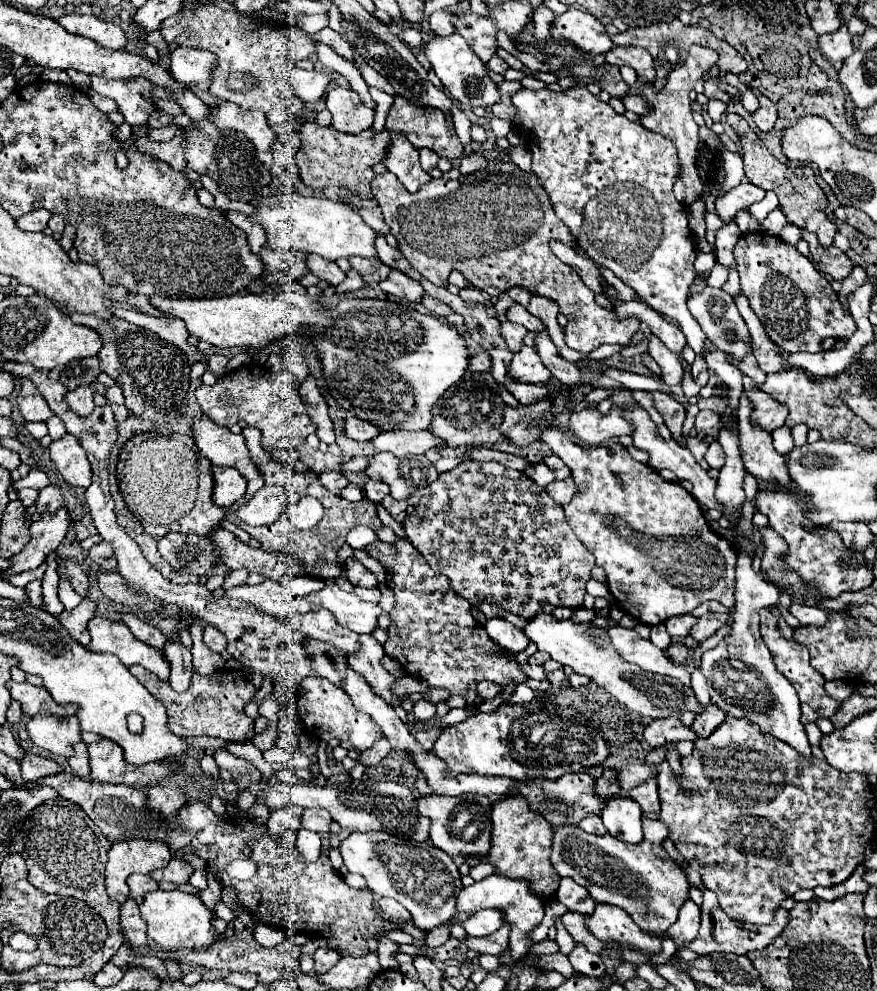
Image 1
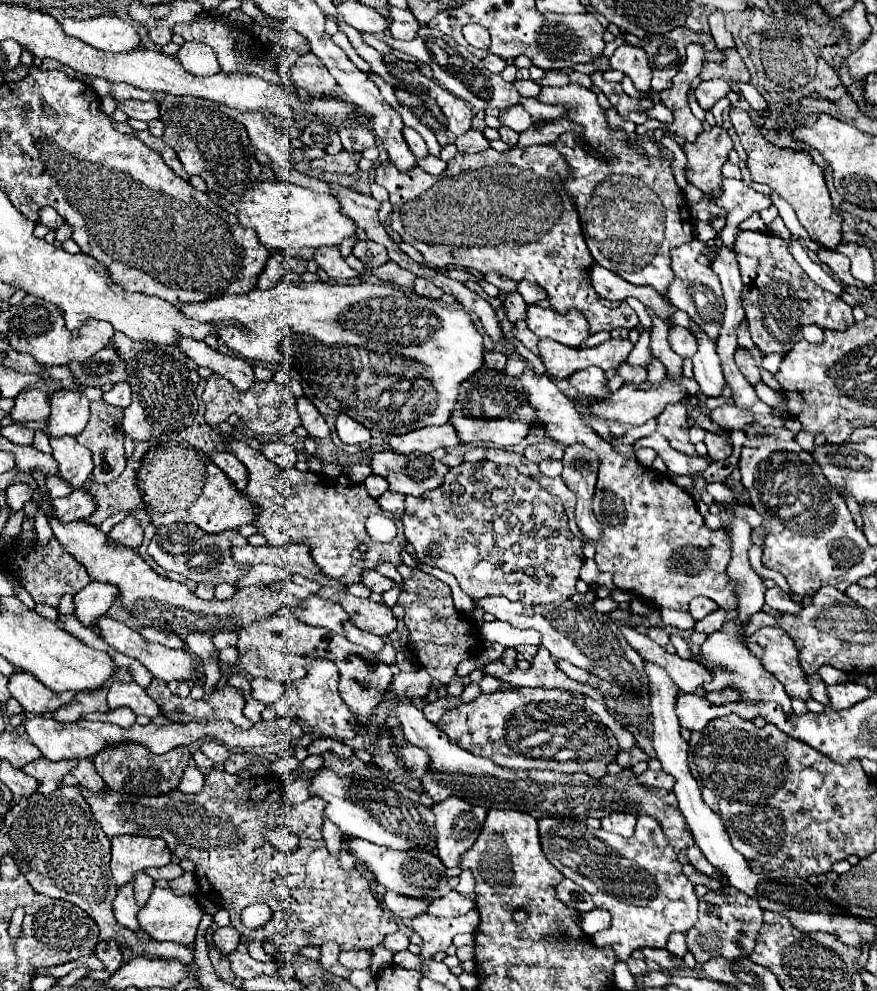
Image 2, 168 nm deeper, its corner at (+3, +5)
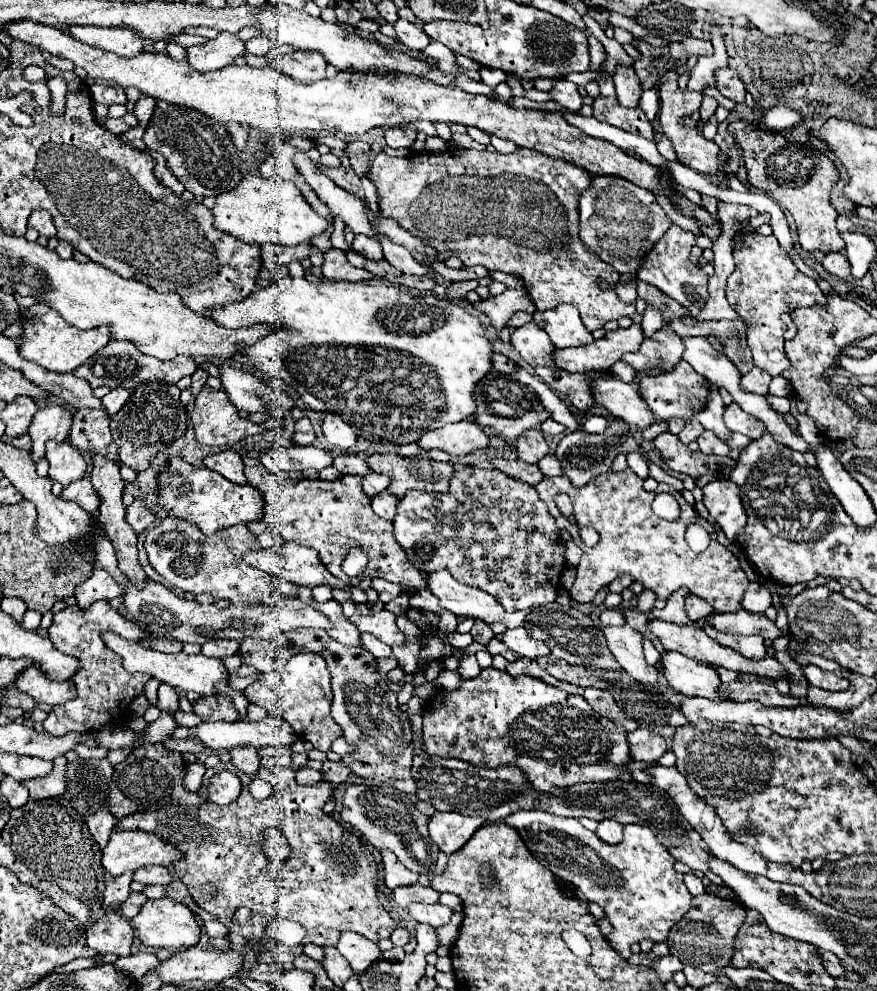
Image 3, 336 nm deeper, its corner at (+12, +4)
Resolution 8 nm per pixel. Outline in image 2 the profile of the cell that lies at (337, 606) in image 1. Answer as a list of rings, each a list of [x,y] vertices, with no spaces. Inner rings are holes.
[[[343,592],[343,598],[339,604],[347,610],[351,616],[351,622],[371,634],[377,636],[389,636],[397,628],[397,618],[393,616],[393,610],[385,604],[371,602],[371,600],[361,600],[357,596],[351,596],[349,592]]]

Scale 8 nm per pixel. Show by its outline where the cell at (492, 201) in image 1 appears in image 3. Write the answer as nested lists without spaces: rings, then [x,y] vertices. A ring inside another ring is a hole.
[[[450,147],[442,153],[424,151],[402,159],[378,153],[368,173],[378,187],[382,215],[394,219],[400,227],[406,227],[406,231],[420,237],[428,247],[436,247],[438,255],[452,253],[462,259],[466,267],[482,265],[488,271],[520,275],[536,309],[544,311],[560,303],[570,303],[578,307],[588,331],[600,329],[612,319],[632,319],[636,315],[634,305],[624,305],[614,291],[600,291],[596,285],[598,277],[616,283],[620,275],[616,275],[608,263],[600,261],[598,255],[584,249],[578,237],[578,199],[582,195],[580,191],[590,187],[590,177],[584,169],[574,167],[574,163],[522,147],[508,155],[488,153],[486,149]]]

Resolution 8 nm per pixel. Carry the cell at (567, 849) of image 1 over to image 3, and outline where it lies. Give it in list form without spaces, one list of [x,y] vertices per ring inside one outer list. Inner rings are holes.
[[[518,811],[504,819],[504,823],[518,829],[522,841],[530,849],[530,853],[548,867],[556,877],[560,877],[566,883],[572,883],[576,889],[582,891],[586,901],[598,903],[606,919],[612,925],[612,933],[608,935],[608,943],[612,949],[622,957],[630,957],[630,945],[640,943],[644,939],[652,939],[654,943],[666,941],[670,929],[688,913],[692,895],[686,889],[682,875],[674,871],[674,857],[668,853],[668,849],[656,839],[654,831],[644,825],[624,825],[624,841],[618,845],[602,843],[596,833],[584,829],[578,819],[566,819],[544,811]]]

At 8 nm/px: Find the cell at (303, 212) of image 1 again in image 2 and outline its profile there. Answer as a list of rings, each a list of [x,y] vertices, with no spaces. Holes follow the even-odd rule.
[[[261,182],[243,194],[241,200],[235,202],[235,208],[241,226],[253,228],[261,244],[267,248],[287,250],[303,246],[339,246],[341,240],[355,238],[355,224],[351,218],[341,214],[339,202],[331,194],[317,194],[291,182]]]

